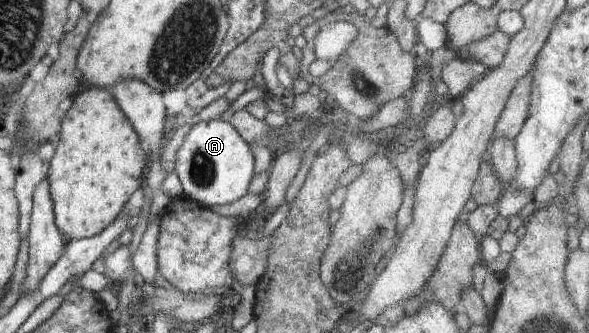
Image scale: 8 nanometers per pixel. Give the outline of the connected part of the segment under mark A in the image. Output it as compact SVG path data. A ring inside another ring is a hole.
M209 119L194 124L177 149L174 171L182 184L183 196L203 207L231 204L247 194L254 174L254 158L250 146L227 121ZM211 170L211 182L203 180L203 172Z

